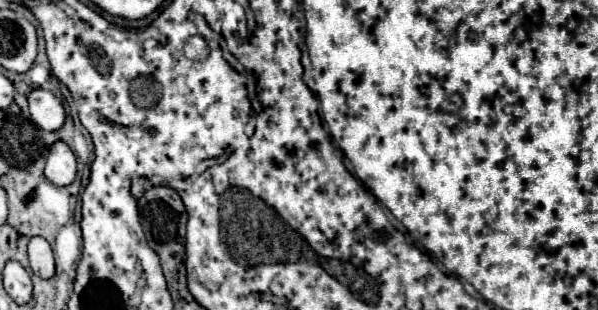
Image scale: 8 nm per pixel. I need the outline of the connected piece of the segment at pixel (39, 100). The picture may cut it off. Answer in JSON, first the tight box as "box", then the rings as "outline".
{"box":[29,88,65,130],"outline":[[[43,88],[33,90],[29,96],[29,112],[31,118],[37,126],[41,126],[43,130],[59,130],[65,122],[65,110],[61,100]]]}

